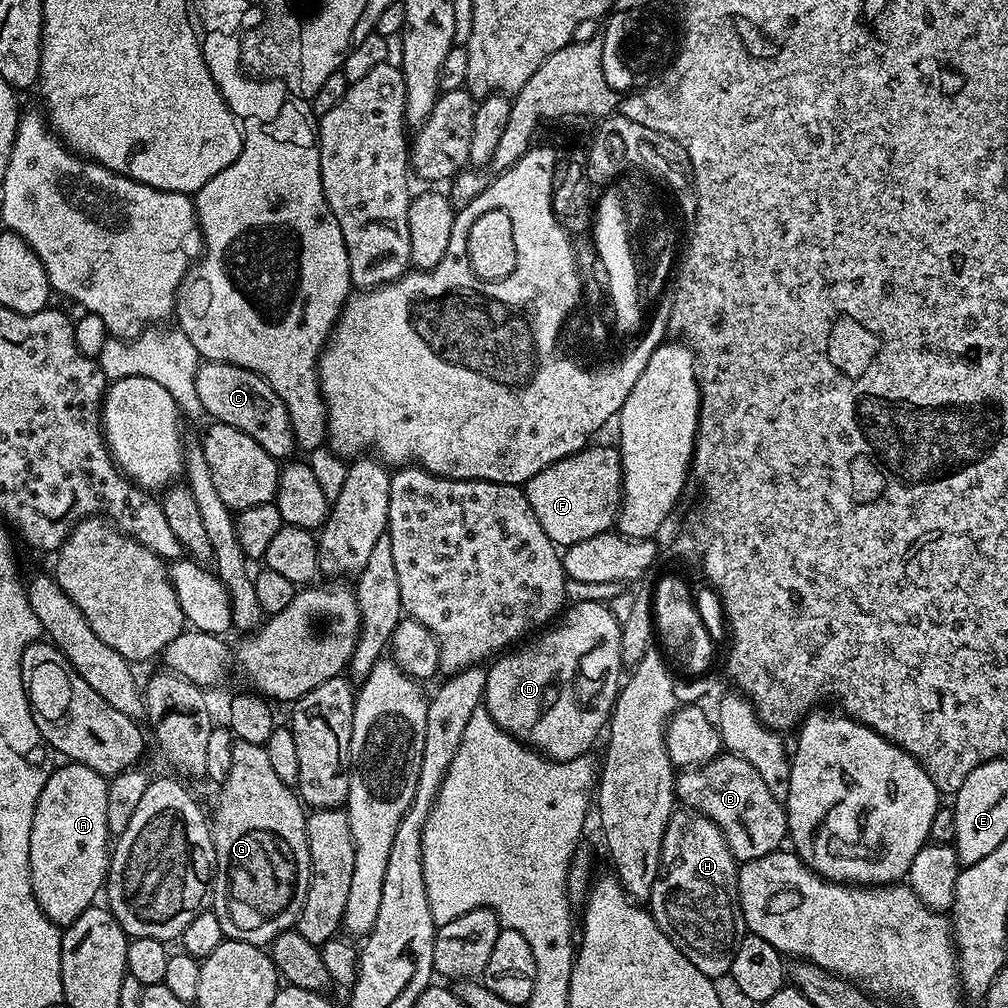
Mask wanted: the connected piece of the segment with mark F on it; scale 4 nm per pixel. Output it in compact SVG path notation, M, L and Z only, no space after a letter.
M589 446L534 474L523 489L530 502L530 510L534 510L534 518L542 522L542 530L546 530L553 544L567 546L594 538L594 534L607 532L615 525L623 482L619 451L615 447Z

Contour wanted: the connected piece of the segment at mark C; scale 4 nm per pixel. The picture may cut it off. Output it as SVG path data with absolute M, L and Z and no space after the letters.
M204 360L194 378L194 386L198 386L198 398L202 401L205 413L209 417L213 416L211 418L213 421L226 426L234 426L238 430L242 430L242 434L250 434L250 438L254 438L254 442L258 442L258 446L262 446L262 450L266 450L266 454L273 456L277 462L287 461L291 457L288 455L291 454L292 448L297 447L297 442L296 435L292 433L292 423L286 406L282 402L282 398L278 398L276 391L257 372L250 371L243 364Z

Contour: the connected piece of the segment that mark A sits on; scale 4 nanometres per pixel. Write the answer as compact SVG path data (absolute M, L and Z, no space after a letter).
M68 762L65 765L65 768L60 768L57 772L52 772L49 776L46 776L44 785L42 786L42 794L36 799L36 809L34 810L32 829L30 830L30 874L32 875L34 898L38 902L38 906L46 914L46 918L50 918L50 922L54 922L58 926L73 924L87 908L91 908L97 903L96 895L99 892L101 895L102 889L105 887L108 879L108 861L110 859L110 835L107 828L106 814L109 781L102 774L90 770L90 766L86 766L85 764Z

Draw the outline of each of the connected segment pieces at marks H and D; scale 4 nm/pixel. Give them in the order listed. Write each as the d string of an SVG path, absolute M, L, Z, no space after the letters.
M691 810L673 811L662 838L660 869L654 882L650 911L662 934L666 934L670 942L674 942L676 949L690 958L690 962L694 962L694 966L698 966L702 974L713 978L729 975L732 959L740 944L742 917L735 893L737 871L738 861L732 857L728 840L720 833L718 826L710 822L708 816Z
M584 600L570 608L559 617L558 622L545 627L532 638L537 640L529 639L524 642L529 644L521 643L515 650L505 651L491 661L493 664L487 669L482 701L482 707L488 711L490 718L494 718L498 727L529 748L543 752L549 760L569 760L589 755L593 751L592 743L599 736L601 739L605 731L612 708L616 705L616 694L622 687L621 621L616 620L615 614L606 605L596 600Z

